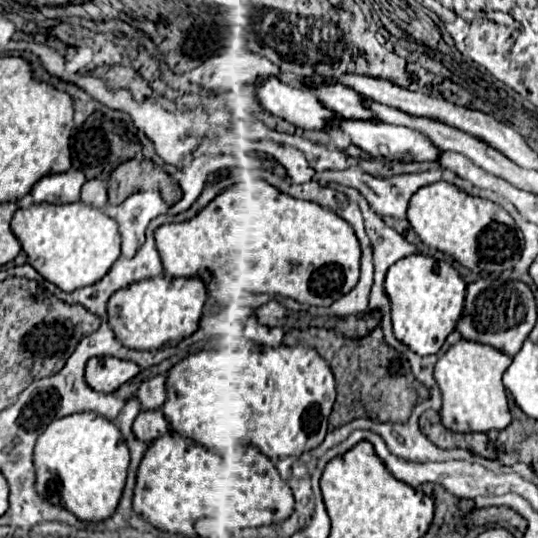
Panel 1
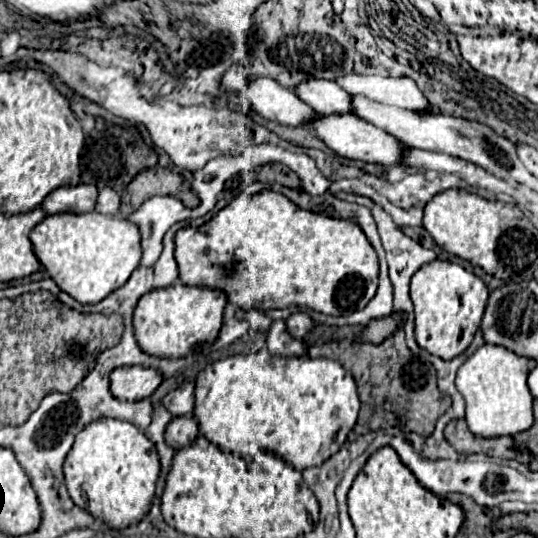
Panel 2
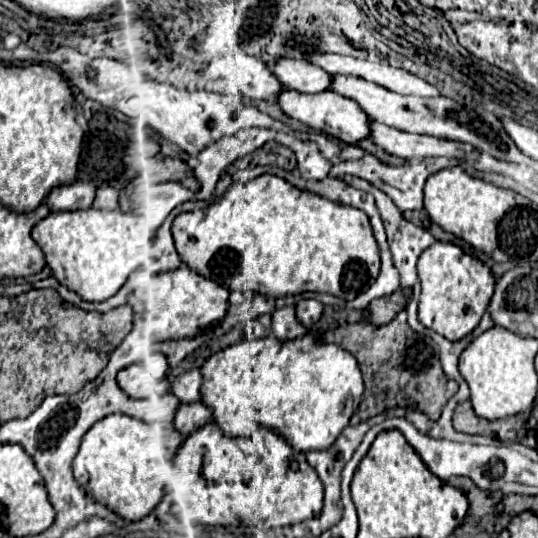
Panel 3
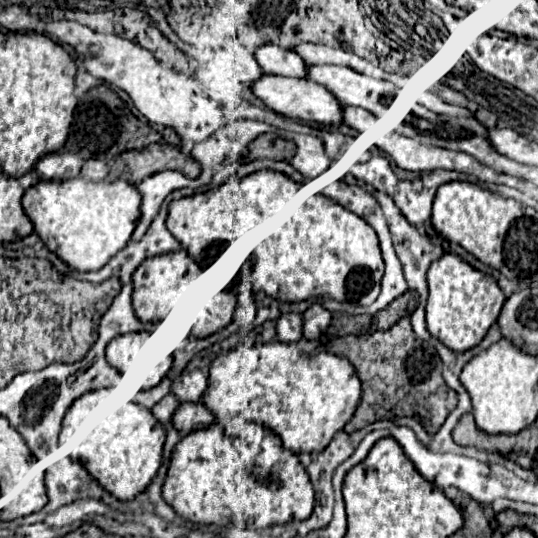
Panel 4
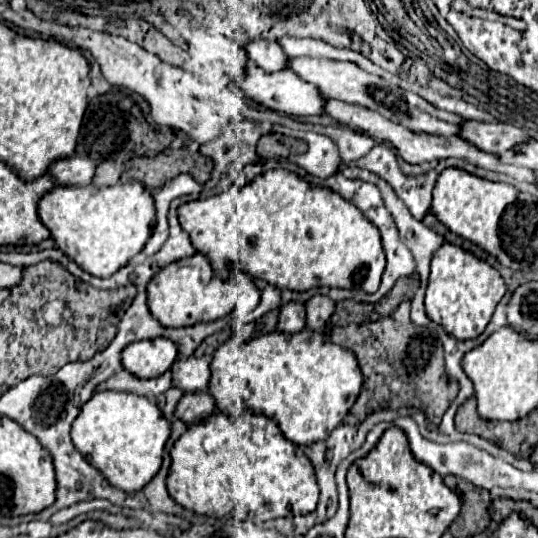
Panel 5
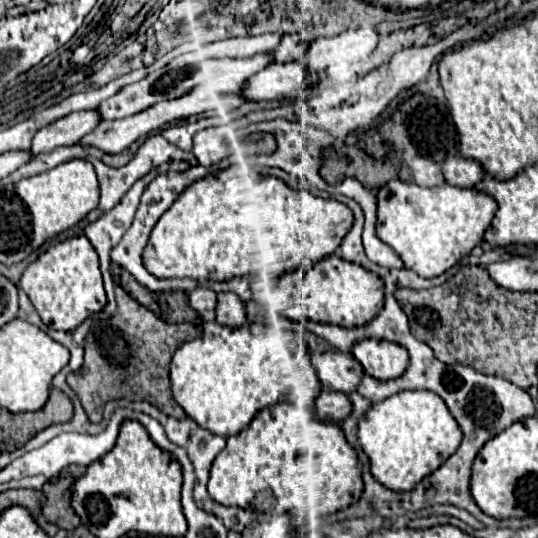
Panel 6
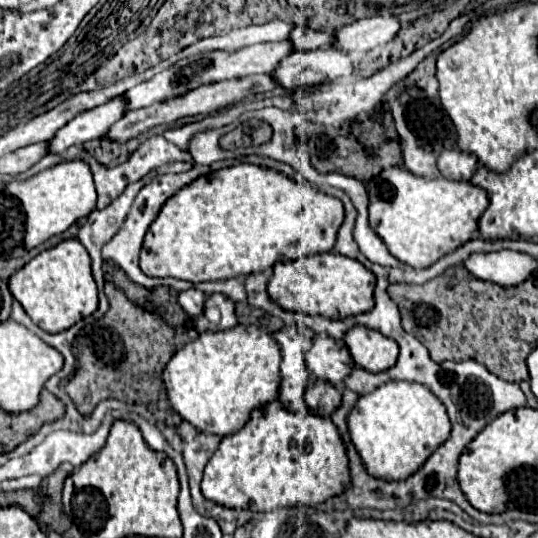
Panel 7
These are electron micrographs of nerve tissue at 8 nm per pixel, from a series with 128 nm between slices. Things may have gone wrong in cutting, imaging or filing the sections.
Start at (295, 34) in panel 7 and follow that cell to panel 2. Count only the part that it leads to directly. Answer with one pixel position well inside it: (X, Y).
(327, 97)

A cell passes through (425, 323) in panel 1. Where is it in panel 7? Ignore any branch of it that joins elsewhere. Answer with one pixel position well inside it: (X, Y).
(55, 288)

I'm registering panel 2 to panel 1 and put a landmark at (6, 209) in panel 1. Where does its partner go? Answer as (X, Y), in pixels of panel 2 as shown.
(16, 225)

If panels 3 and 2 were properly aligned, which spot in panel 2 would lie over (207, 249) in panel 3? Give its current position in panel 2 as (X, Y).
(212, 260)

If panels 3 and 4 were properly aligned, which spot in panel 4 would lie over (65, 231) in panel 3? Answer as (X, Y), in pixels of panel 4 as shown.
(48, 201)

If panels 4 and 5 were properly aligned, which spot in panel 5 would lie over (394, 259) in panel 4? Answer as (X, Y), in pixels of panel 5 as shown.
(388, 253)

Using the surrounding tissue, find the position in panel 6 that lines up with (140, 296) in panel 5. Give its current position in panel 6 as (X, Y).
(398, 300)

